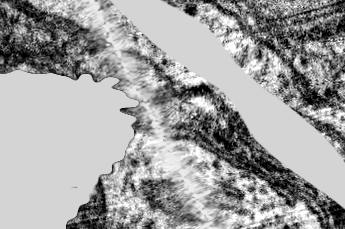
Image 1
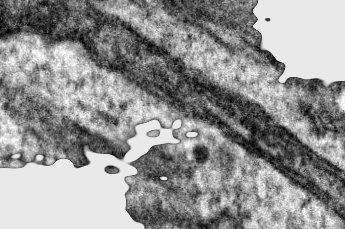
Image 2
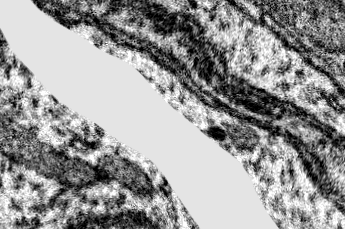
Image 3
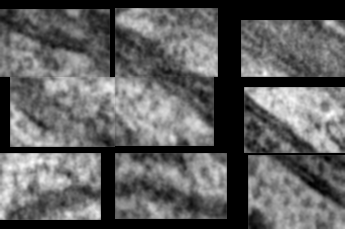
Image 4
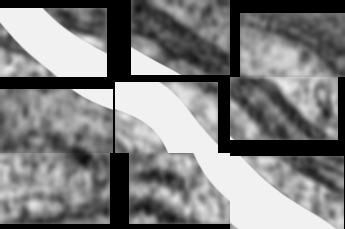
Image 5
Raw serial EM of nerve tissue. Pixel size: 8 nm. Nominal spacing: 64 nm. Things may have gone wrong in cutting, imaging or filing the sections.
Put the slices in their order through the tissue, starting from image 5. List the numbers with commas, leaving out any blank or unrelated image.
5, 4, 3, 2, 1

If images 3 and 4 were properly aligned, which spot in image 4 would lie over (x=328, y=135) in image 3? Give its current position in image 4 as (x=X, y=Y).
(x=327, y=160)

